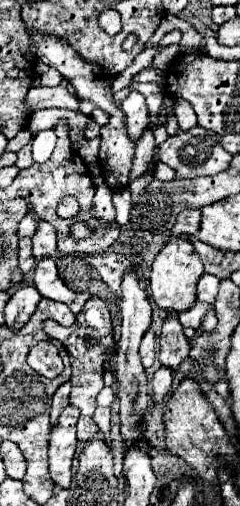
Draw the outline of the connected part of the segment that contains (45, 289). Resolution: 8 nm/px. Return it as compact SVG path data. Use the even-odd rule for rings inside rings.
M49 257L37 261L35 273L33 273L33 281L35 281L35 287L41 293L41 297L69 305L73 315L77 315L83 309L85 301L91 297L89 293L75 293L75 291L71 291L61 281L61 277L57 273L57 267L55 267L55 261L49 259Z

